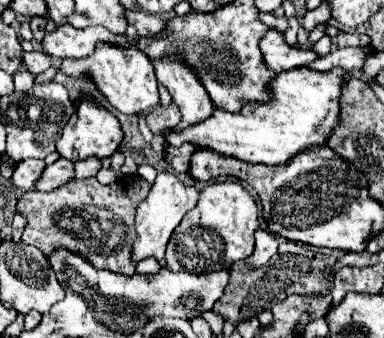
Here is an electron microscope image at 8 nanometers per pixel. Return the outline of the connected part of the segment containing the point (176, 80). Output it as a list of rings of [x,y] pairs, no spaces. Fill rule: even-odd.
[[[178,55],[150,59],[150,63],[154,65],[158,81],[166,85],[182,113],[180,127],[200,123],[214,111],[214,105],[204,85],[200,85],[198,75],[188,65],[184,65],[184,61],[178,59]]]

